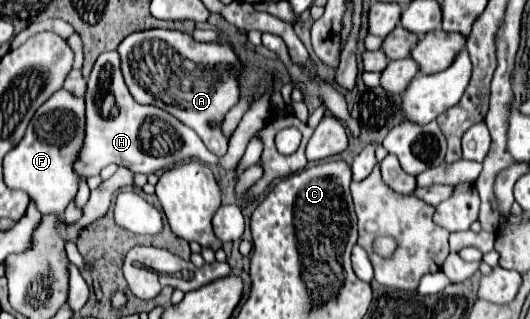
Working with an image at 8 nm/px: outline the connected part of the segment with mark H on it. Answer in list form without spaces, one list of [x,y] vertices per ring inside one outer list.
[[[107,51],[103,55],[99,55],[93,71],[91,71],[91,77],[89,77],[89,85],[87,85],[87,95],[85,95],[85,101],[87,101],[87,129],[85,129],[85,145],[81,149],[81,155],[75,163],[75,171],[87,179],[91,175],[99,175],[101,169],[109,163],[117,163],[117,165],[123,165],[127,169],[131,169],[133,173],[145,173],[145,175],[151,175],[155,171],[165,171],[165,169],[171,169],[173,165],[177,163],[187,163],[187,161],[201,161],[205,165],[217,165],[217,157],[213,153],[207,151],[207,147],[203,145],[203,141],[195,135],[193,129],[189,129],[187,125],[183,125],[179,119],[175,119],[173,115],[169,115],[167,111],[155,107],[155,105],[141,105],[137,103],[125,81],[123,81],[123,73],[121,73],[121,61],[119,61],[119,53],[117,51]]]

